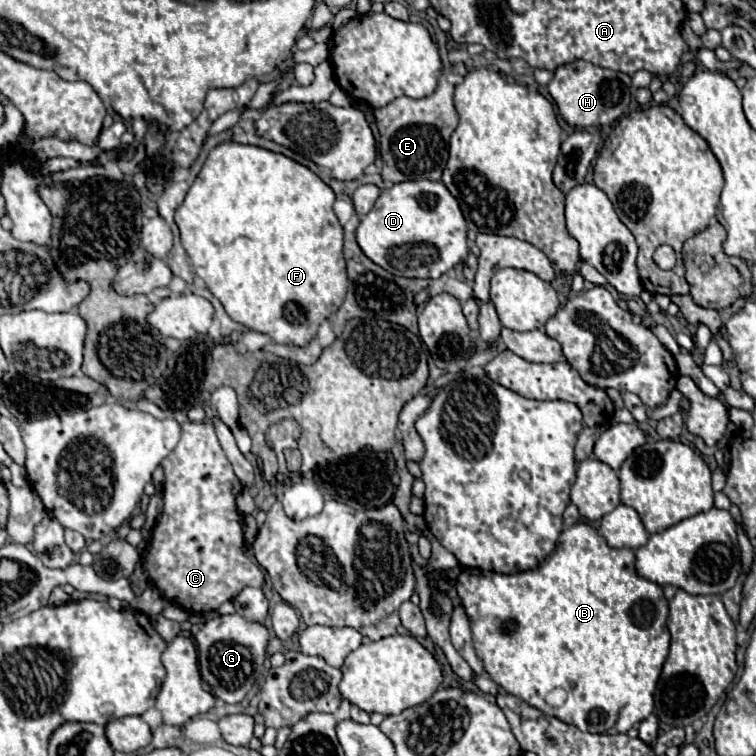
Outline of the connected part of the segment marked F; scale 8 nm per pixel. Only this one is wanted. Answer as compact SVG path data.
M222 142L218 144L206 158L200 174L196 176L194 184L190 186L184 202L180 204L180 208L176 210L176 224L180 228L180 240L182 246L186 248L192 264L194 264L194 272L206 282L208 290L222 302L226 314L234 320L240 322L242 326L246 326L248 330L260 332L270 336L276 344L286 344L286 346L306 346L318 332L318 326L332 314L336 312L346 296L346 264L344 264L344 256L342 256L342 226L338 222L338 218L332 212L332 204L334 204L334 192L328 184L324 184L312 170L308 170L306 166L282 156L282 154L274 154L268 150L262 150L258 146L242 146L236 142Z

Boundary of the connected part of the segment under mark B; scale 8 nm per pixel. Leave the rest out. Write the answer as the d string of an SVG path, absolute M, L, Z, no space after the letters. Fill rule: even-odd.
M578 522L576 526L570 526L568 530L562 532L562 538L556 546L556 550L548 556L548 560L544 564L540 564L538 568L526 570L526 572L518 572L518 574L498 574L498 572L482 572L476 568L464 568L462 574L458 576L458 584L456 584L458 596L462 600L462 606L468 614L470 620L470 628L472 628L472 640L474 640L474 650L476 656L482 660L484 664L484 672L488 672L488 676L508 694L528 702L530 706L538 708L544 714L552 714L556 718L560 718L566 724L572 724L580 730L586 732L608 732L608 734L618 734L618 732L628 732L634 724L642 722L644 718L650 716L652 708L654 708L654 688L662 670L662 664L668 656L668 646L670 646L670 632L666 626L666 618L668 618L668 600L662 594L662 588L646 578L640 578L634 570L634 552L628 548L610 548L604 540L604 536L600 536L592 526L588 526L586 522ZM556 688L562 688L568 692L564 704L560 708L550 708L546 704L547 695Z

